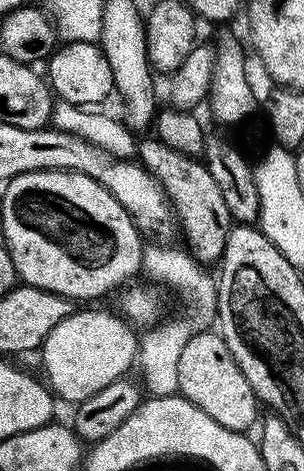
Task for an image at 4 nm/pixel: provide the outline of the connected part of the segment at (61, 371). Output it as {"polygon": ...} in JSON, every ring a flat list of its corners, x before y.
{"polygon":[[84,307,81,311,75,311,69,317,62,319,43,341,38,356,44,360,44,373,46,384,57,398,71,403,79,403,90,399,102,387,110,387,110,383,121,380,128,368,133,368,138,357,138,333,123,316,112,313,103,313,96,307]]}

